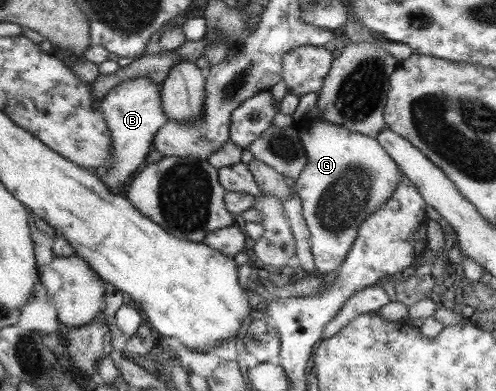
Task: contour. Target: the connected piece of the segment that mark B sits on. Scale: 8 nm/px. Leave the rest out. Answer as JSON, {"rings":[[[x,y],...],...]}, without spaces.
{"rings":[[[148,77],[131,78],[111,88],[96,106],[106,121],[112,145],[112,163],[102,173],[105,175],[102,180],[111,187],[121,185],[140,163],[144,163],[151,150],[153,136],[168,120],[162,110],[161,94],[157,91],[157,84],[149,81]]]}

